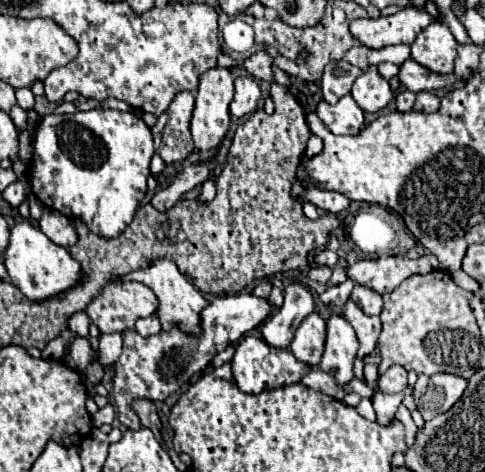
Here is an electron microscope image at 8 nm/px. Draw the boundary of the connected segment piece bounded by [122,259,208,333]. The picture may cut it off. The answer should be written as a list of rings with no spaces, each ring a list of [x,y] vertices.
[[[170,259],[150,261],[146,267],[128,273],[128,275],[122,277],[122,279],[140,281],[140,283],[144,283],[146,287],[150,287],[150,289],[154,291],[154,295],[158,297],[156,315],[158,315],[158,319],[160,319],[164,331],[170,331],[174,325],[178,325],[182,331],[200,333],[200,327],[198,327],[200,317],[198,317],[198,313],[208,305],[208,301],[206,301],[206,299],[200,295],[200,291],[178,271],[178,267],[176,267],[174,261],[170,261]]]

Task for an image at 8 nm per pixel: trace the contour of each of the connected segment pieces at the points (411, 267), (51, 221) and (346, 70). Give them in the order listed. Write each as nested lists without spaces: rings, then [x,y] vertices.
[[[390,255],[390,257],[358,261],[354,267],[346,267],[348,277],[352,277],[356,283],[360,283],[380,295],[394,291],[406,277],[410,277],[414,273],[428,273],[428,271],[432,271],[428,255],[424,255],[420,259]]]
[[[46,209],[42,219],[38,221],[38,225],[56,245],[72,247],[72,243],[76,243],[76,239],[78,239],[72,221],[54,209]]]
[[[332,61],[324,67],[322,75],[322,93],[328,103],[338,103],[340,97],[348,95],[352,89],[352,83],[360,77],[360,69],[346,63],[346,61]]]

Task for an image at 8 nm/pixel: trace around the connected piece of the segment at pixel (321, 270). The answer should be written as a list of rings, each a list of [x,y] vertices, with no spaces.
[[[324,265],[322,267],[314,267],[314,269],[310,269],[308,277],[314,279],[314,281],[318,281],[318,283],[328,283],[330,277],[332,277],[332,269],[324,267]]]

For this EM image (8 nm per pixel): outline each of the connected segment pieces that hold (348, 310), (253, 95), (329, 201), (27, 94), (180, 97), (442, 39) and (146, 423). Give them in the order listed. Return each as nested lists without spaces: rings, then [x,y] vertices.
[[[348,301],[344,305],[344,317],[348,319],[348,323],[354,327],[358,341],[360,341],[360,349],[358,349],[358,357],[364,359],[368,357],[376,345],[378,345],[378,337],[382,331],[382,323],[378,317],[370,317],[364,315],[360,307],[356,307],[352,301]]]
[[[236,77],[234,79],[234,85],[236,85],[236,95],[230,103],[230,113],[238,119],[244,119],[248,117],[250,113],[256,111],[258,107],[258,101],[260,101],[260,87],[258,83],[252,79],[252,77]]]
[[[306,157],[302,159],[302,165],[298,167],[298,179],[296,179],[294,189],[292,189],[294,197],[296,197],[298,201],[310,201],[310,203],[314,203],[316,207],[320,207],[320,209],[324,209],[324,211],[328,211],[328,213],[334,213],[334,215],[346,211],[346,209],[350,207],[350,199],[348,199],[348,197],[344,197],[344,195],[340,195],[340,193],[336,193],[336,191],[304,189],[304,187],[302,187],[300,179],[302,179],[302,173],[304,173],[304,161],[306,161]]]
[[[18,89],[16,91],[16,101],[18,101],[18,105],[24,109],[24,111],[28,111],[28,109],[32,109],[34,107],[34,93],[30,91],[30,89]]]
[[[182,91],[174,97],[168,111],[158,117],[158,123],[152,127],[152,137],[156,141],[156,153],[164,159],[164,163],[176,163],[186,159],[194,151],[194,143],[190,137],[190,121],[195,104],[195,94],[190,91]]]
[[[442,21],[430,23],[410,45],[412,59],[434,73],[452,73],[456,59],[456,39]]]
[[[138,399],[134,403],[134,411],[138,413],[138,417],[142,421],[142,426],[151,429],[157,441],[164,446],[165,443],[160,433],[162,424],[158,413],[156,413],[154,403],[152,401],[146,401],[146,399]]]

